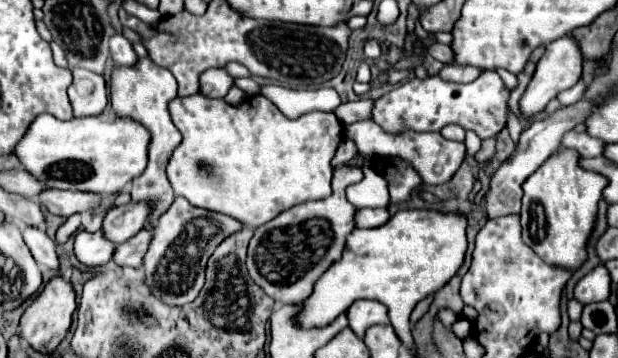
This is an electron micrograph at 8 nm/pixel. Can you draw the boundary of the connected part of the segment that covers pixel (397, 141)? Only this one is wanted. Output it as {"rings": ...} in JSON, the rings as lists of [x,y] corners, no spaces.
{"rings":[[[361,120],[345,126],[345,136],[357,142],[357,152],[361,156],[397,156],[413,166],[413,170],[423,178],[423,184],[445,184],[461,166],[465,158],[465,144],[443,138],[439,132],[415,132],[405,130],[399,134],[389,134],[371,120]]]}

